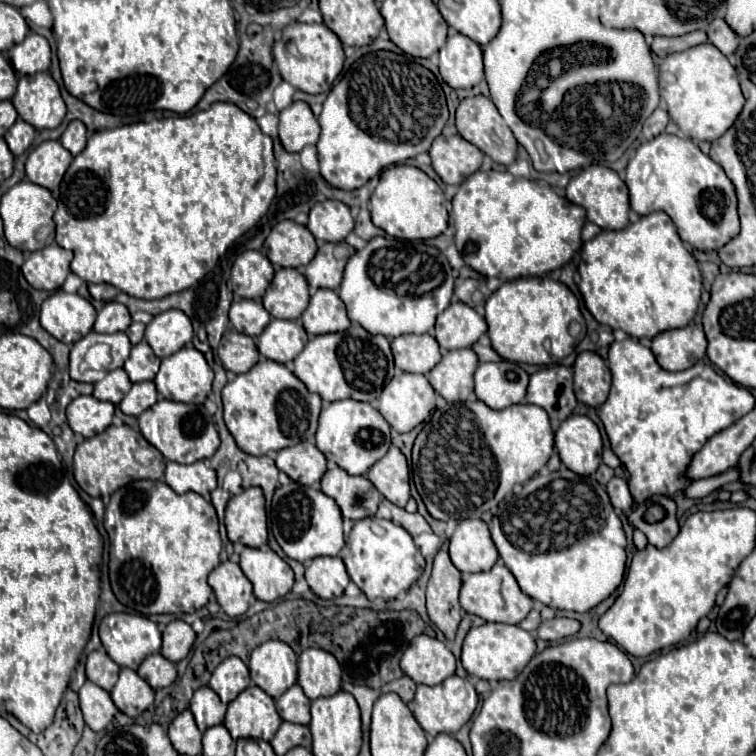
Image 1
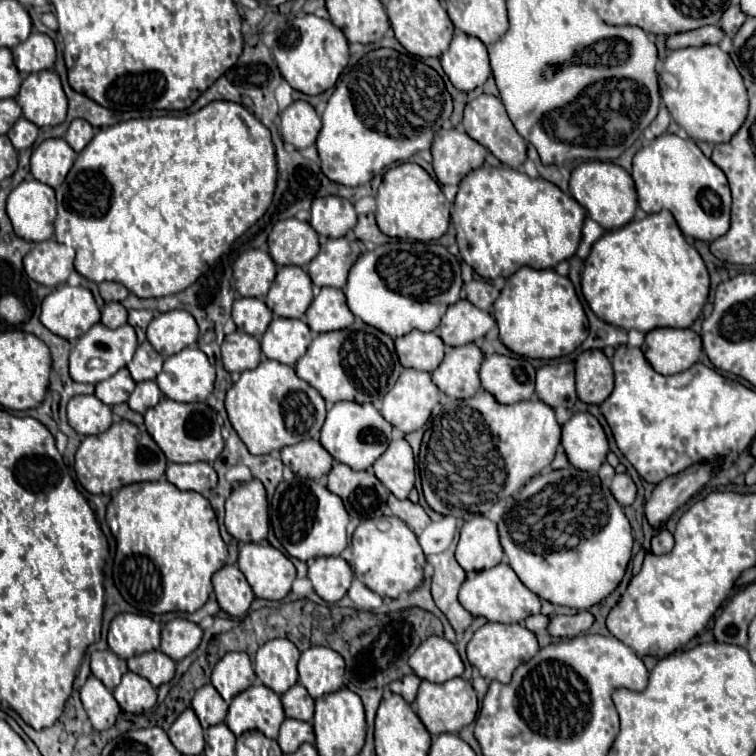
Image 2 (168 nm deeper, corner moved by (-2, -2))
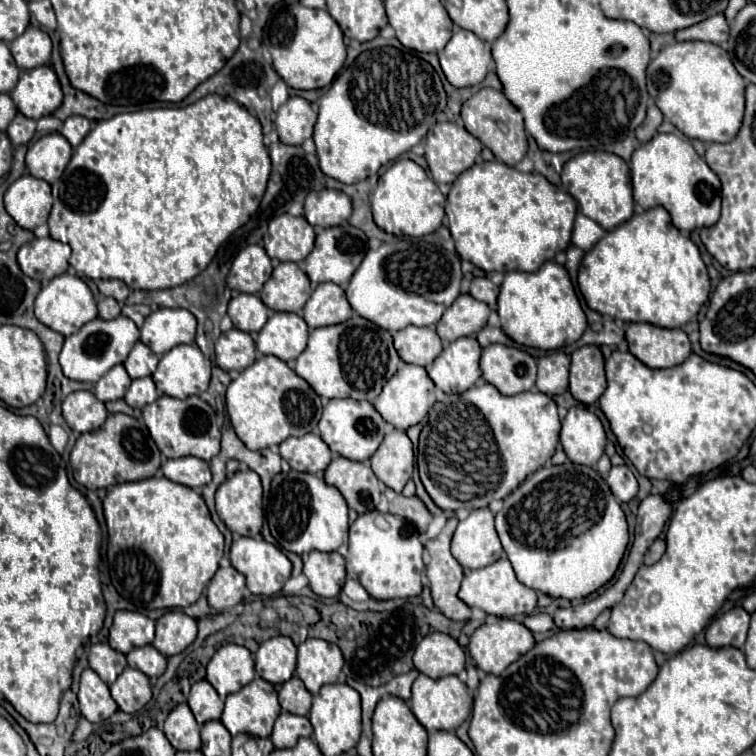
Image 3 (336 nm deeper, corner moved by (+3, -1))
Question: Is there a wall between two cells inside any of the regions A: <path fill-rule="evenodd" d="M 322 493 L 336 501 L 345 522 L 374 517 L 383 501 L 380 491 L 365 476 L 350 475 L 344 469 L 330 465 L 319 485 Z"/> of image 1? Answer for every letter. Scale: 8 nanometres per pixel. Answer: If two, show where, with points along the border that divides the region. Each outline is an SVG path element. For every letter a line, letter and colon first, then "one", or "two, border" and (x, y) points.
A: one

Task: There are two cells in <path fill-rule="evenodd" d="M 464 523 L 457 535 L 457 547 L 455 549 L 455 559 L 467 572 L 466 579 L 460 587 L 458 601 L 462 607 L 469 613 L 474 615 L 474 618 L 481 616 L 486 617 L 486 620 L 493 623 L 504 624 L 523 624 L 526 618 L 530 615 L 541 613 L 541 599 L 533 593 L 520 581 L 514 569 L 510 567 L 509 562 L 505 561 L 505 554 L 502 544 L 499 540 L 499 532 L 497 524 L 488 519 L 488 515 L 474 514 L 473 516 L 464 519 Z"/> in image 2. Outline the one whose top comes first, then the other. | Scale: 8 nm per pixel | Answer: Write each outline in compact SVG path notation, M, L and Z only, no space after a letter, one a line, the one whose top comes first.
M474 514L464 519L457 535L455 559L467 573L490 569L505 560L497 524L488 515Z
M509 562L495 567L468 573L460 587L458 601L474 618L481 616L493 623L523 624L530 615L541 613L541 599L520 581Z

